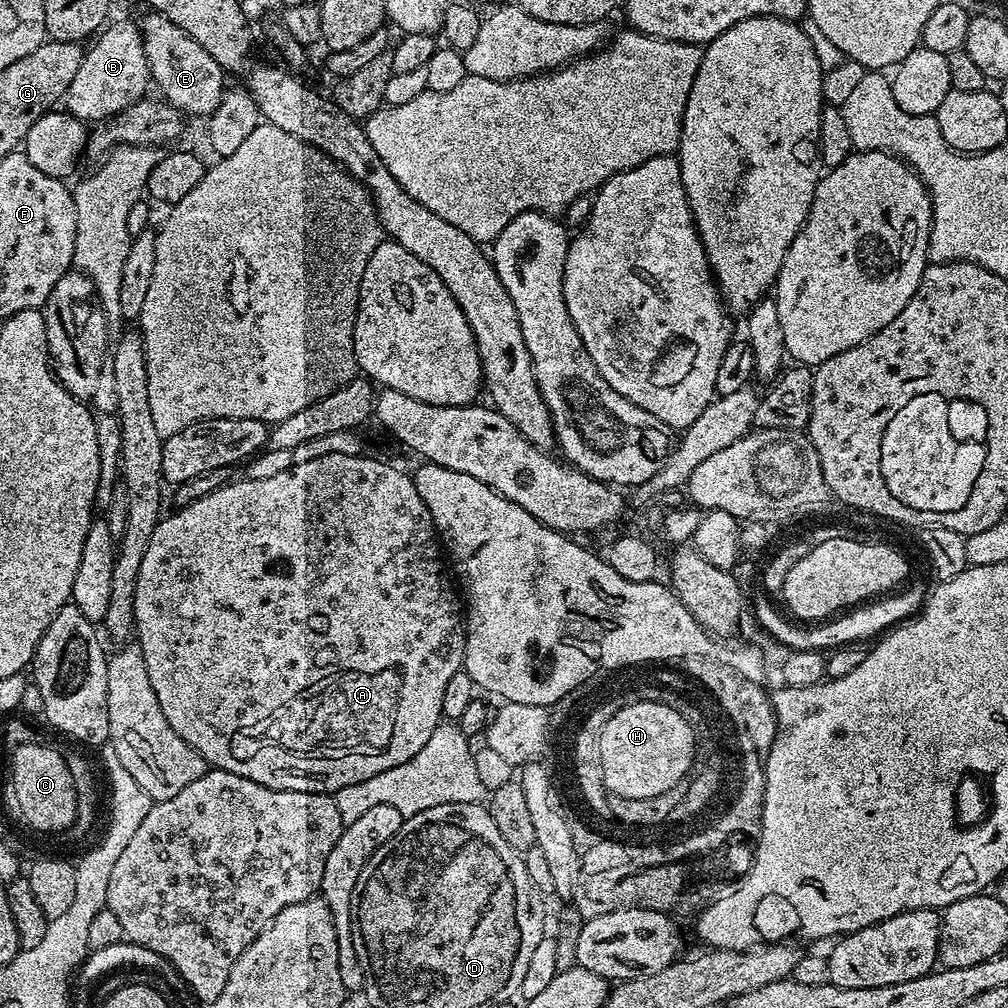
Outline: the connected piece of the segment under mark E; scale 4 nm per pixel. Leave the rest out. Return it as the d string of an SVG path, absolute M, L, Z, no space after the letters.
M149 11L144 21L139 21L140 36L144 39L144 53L153 85L160 87L159 95L182 114L207 118L220 105L226 91L226 73L223 68L190 38L170 18L160 12Z

